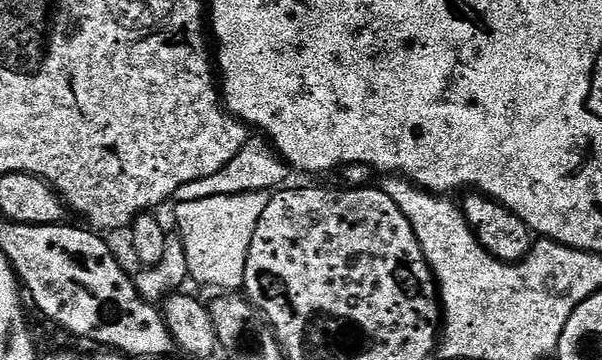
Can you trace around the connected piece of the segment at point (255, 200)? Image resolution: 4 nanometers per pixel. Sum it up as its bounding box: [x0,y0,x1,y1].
[176,192,267,291]

